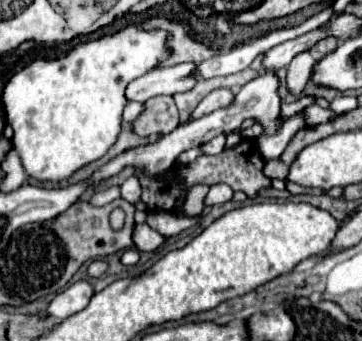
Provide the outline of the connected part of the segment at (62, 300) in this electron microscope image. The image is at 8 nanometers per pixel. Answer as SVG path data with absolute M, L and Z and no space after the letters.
M79 280L55 296L55 300L47 306L47 314L55 314L55 318L65 320L71 314L83 310L93 298L93 294L95 294L93 286L87 280Z

